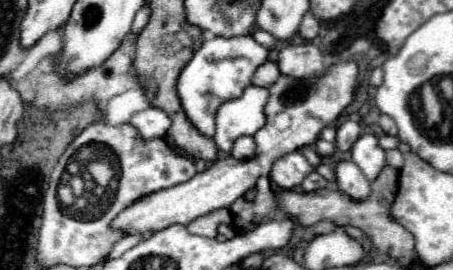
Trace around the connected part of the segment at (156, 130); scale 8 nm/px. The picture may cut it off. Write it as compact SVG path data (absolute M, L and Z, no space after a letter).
M153 106L135 114L131 118L131 124L139 130L141 138L145 138L145 140L155 138L155 136L165 136L171 126L169 116L161 108L153 108Z

